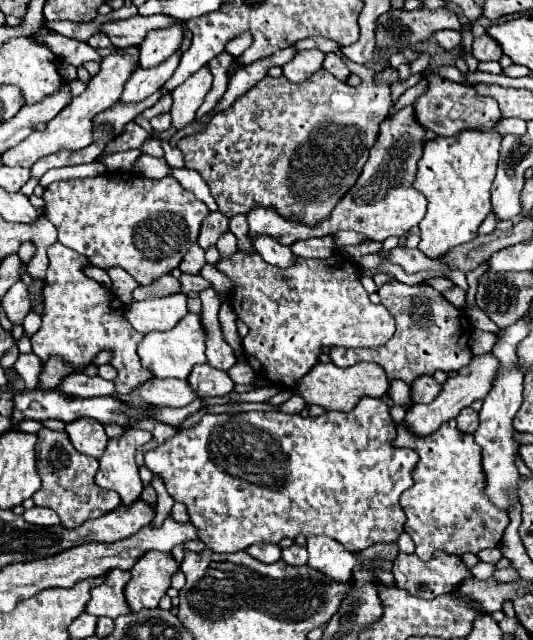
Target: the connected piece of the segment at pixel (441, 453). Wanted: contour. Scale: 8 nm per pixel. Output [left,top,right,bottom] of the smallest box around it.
[396,420,508,560]

